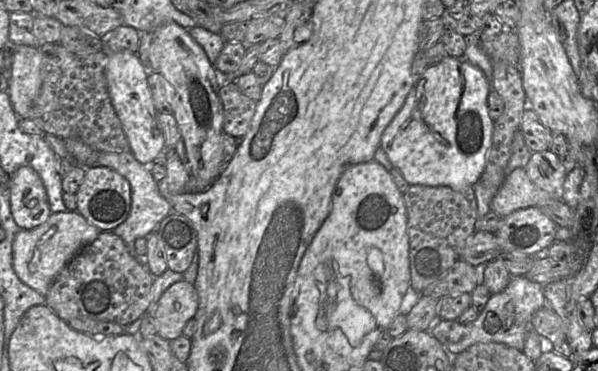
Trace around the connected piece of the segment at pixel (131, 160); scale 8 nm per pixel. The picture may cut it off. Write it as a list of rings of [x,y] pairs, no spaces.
[[[131,151],[123,153],[100,152],[97,165],[110,167],[120,175],[125,177],[131,186],[131,209],[126,220],[112,230],[127,245],[129,252],[146,268],[146,258],[137,255],[134,247],[135,240],[140,237],[147,237],[151,232],[156,231],[161,221],[171,213],[172,207],[162,196],[158,182],[152,175],[152,167],[155,161],[150,163],[140,163]]]

